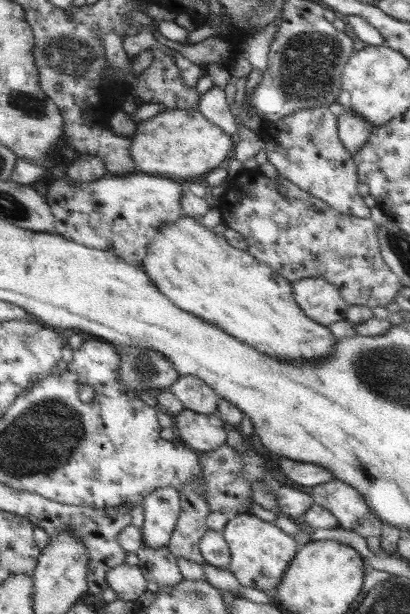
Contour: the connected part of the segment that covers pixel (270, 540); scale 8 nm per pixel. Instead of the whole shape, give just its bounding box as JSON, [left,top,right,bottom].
[221,511,297,593]

